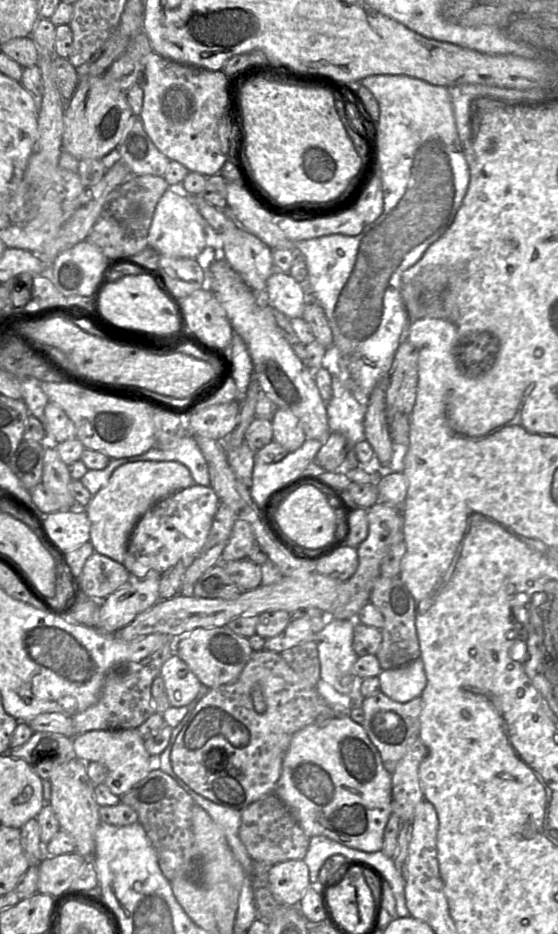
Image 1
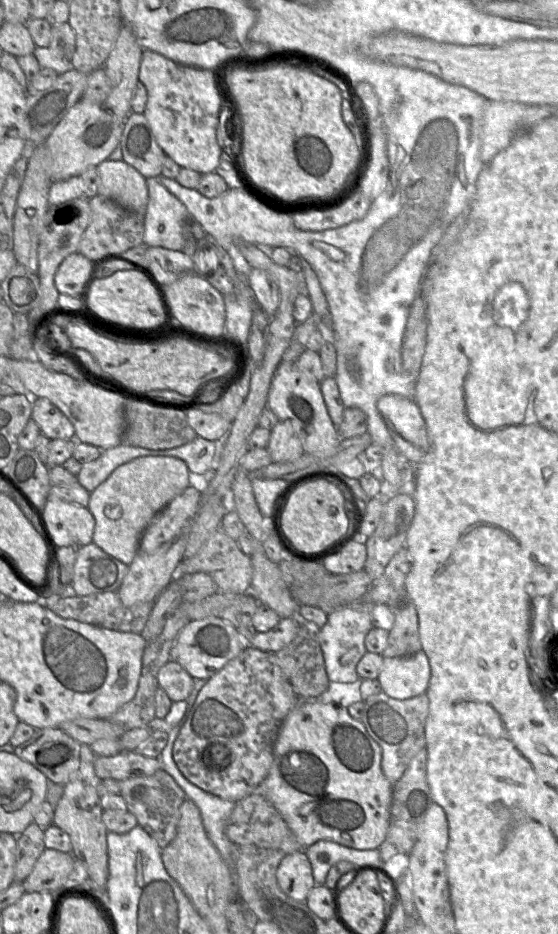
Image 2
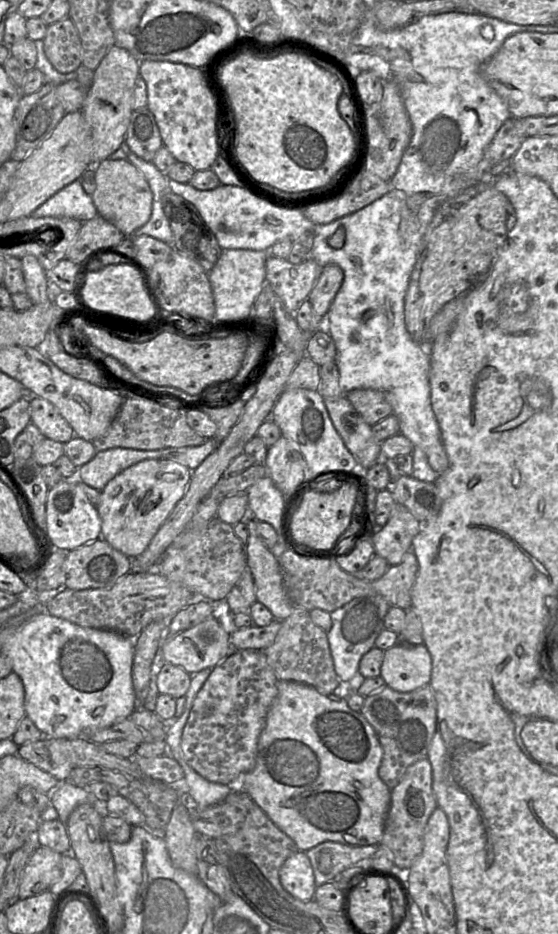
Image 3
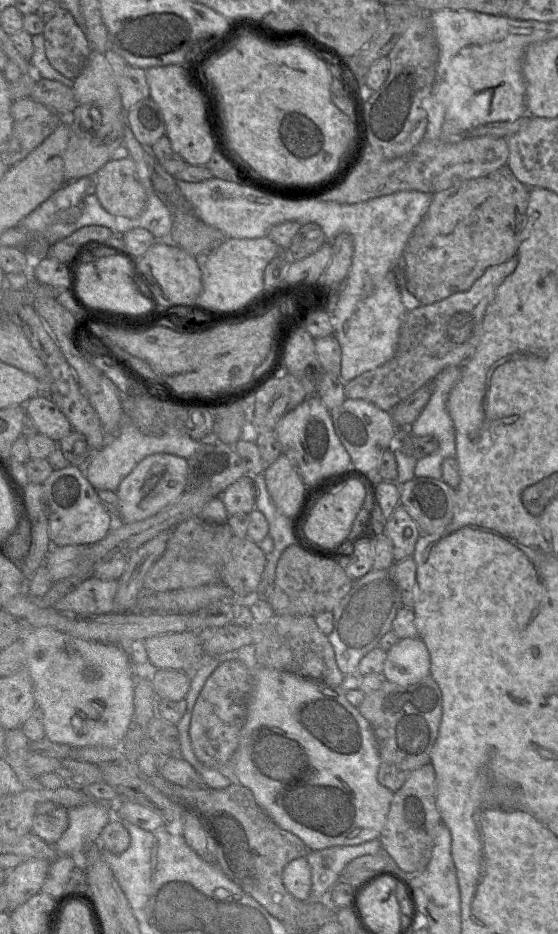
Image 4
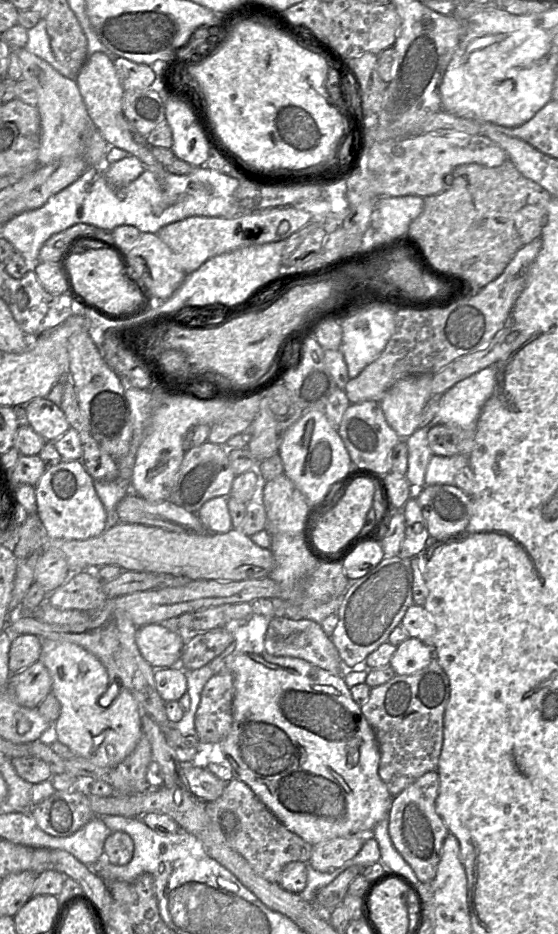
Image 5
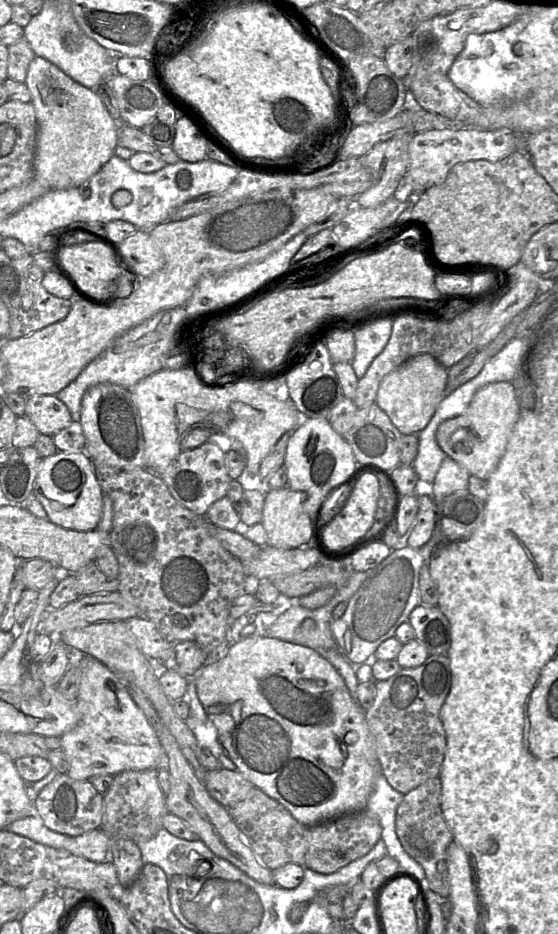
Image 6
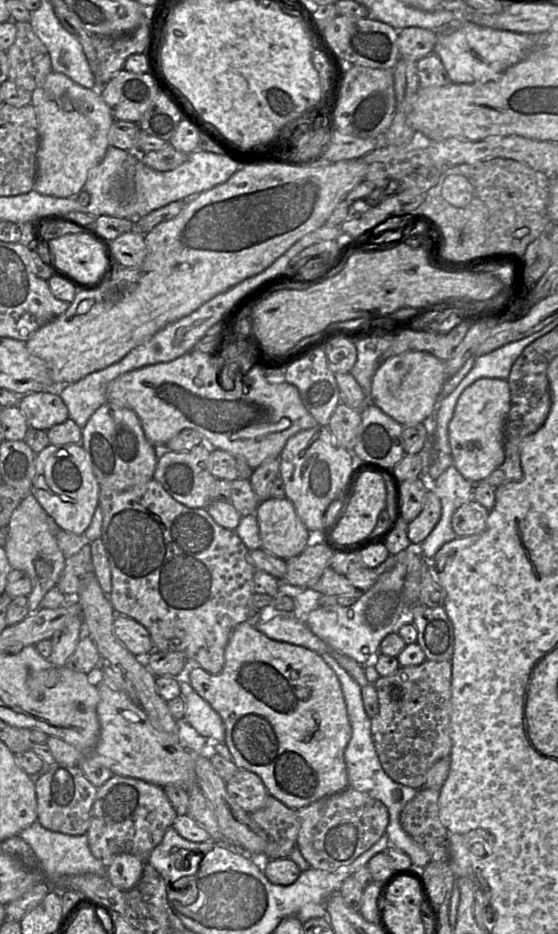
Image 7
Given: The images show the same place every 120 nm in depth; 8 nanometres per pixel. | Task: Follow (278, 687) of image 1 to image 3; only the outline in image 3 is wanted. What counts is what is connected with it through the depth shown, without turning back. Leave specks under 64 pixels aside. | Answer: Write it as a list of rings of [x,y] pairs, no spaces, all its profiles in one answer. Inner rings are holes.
[[[263,650],[232,651],[213,667],[210,676],[195,697],[183,729],[181,750],[187,764],[210,782],[239,784],[241,778],[255,765],[258,739],[265,726],[267,713],[278,694],[278,681]]]

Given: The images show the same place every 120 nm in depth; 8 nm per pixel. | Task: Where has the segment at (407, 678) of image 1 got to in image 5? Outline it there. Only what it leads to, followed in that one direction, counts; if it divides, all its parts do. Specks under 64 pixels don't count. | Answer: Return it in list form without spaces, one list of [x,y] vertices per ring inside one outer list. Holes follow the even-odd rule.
[[[408,637],[391,657],[389,665],[396,675],[412,675],[428,666],[433,658],[433,649],[421,640]]]

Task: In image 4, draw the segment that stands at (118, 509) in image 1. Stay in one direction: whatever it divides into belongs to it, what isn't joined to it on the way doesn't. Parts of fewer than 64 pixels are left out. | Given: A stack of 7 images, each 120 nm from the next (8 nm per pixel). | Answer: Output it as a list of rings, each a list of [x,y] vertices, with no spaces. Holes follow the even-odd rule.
[[[167,453],[147,456],[121,481],[115,492],[120,504],[117,522],[131,524],[155,515],[186,491],[187,476],[187,459]]]

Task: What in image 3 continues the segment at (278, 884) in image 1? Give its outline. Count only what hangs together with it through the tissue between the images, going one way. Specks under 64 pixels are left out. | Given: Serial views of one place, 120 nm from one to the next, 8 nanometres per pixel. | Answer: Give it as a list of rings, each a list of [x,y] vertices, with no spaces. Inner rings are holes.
[[[297,851],[282,864],[279,872],[283,888],[302,901],[313,900],[316,890],[314,872],[304,851]]]

